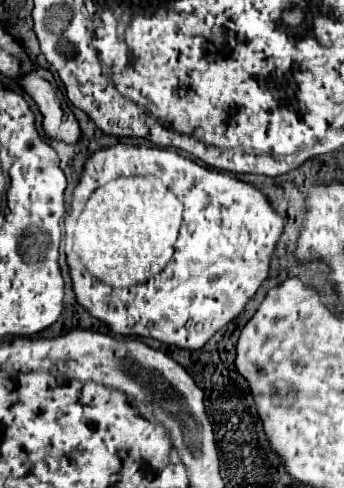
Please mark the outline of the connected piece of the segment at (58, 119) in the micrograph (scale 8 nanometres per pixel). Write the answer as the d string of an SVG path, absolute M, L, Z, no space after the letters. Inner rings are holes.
M35 69L25 75L19 83L25 93L37 103L43 115L43 131L49 139L75 145L81 139L81 129L75 115L65 107L63 93L57 83L53 83L53 75L45 69Z

